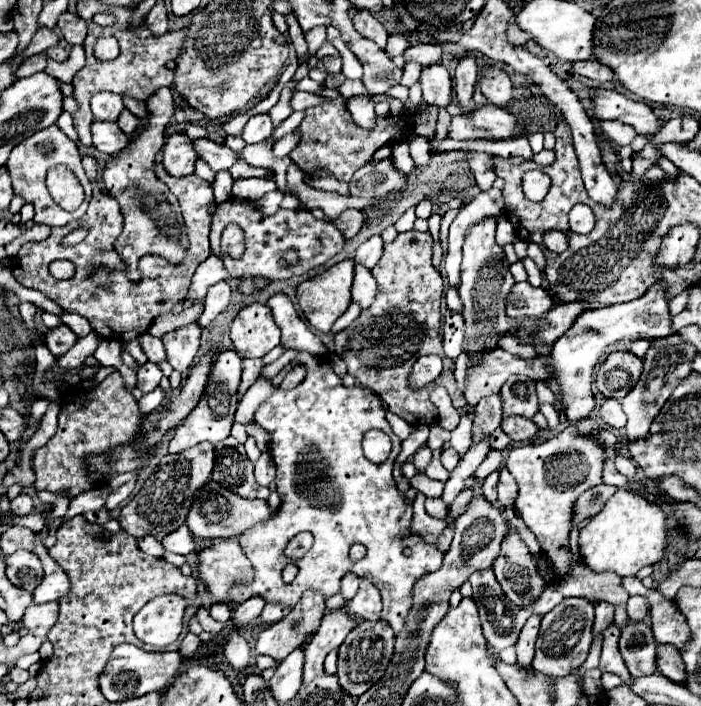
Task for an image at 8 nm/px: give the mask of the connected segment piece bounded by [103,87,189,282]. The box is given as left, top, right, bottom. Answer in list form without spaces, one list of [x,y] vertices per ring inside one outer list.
[[[169,87],[157,89],[157,93],[153,93],[153,97],[149,97],[145,103],[151,113],[151,121],[147,123],[145,131],[131,141],[125,153],[113,157],[103,171],[103,183],[109,195],[117,199],[125,219],[123,233],[115,241],[115,251],[127,263],[127,278],[132,282],[141,279],[138,262],[143,255],[161,255],[169,263],[179,263],[189,247],[187,227],[183,223],[179,201],[169,191],[169,187],[155,177],[155,171],[151,171],[155,167],[155,155],[165,143],[163,129],[173,117],[171,89]]]

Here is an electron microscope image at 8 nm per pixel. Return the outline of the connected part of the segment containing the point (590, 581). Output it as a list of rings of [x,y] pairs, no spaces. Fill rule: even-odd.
[[[543,553],[535,555],[537,567],[545,583],[559,591],[563,597],[587,597],[589,601],[605,601],[611,605],[625,605],[629,595],[621,587],[621,577],[613,577],[613,573],[593,573],[587,569],[579,555],[571,555],[571,571],[569,573],[557,573],[549,557]]]

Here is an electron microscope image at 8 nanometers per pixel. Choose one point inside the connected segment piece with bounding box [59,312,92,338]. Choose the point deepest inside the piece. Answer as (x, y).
(78, 324)

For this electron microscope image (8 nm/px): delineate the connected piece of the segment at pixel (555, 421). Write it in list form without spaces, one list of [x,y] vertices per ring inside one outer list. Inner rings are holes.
[[[541,405],[541,409],[539,409],[543,415],[545,415],[545,419],[547,419],[547,423],[549,423],[549,429],[559,429],[561,427],[561,421],[559,421],[559,415],[557,415],[557,411],[555,411],[555,407],[553,405]]]

